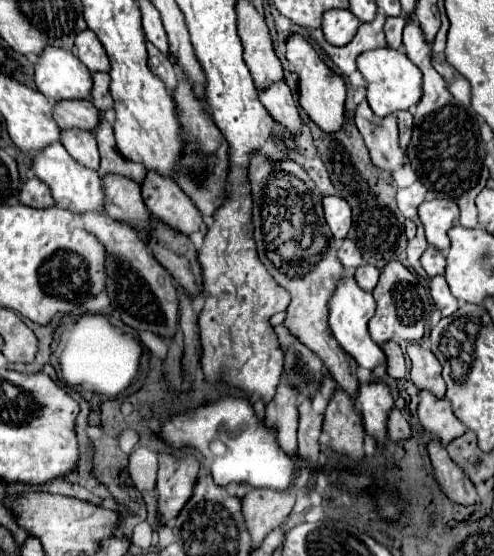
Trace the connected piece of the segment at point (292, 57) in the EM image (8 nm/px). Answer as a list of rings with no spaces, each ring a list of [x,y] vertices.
[[[289,35],[287,37],[287,53],[285,53],[289,65],[295,69],[299,81],[299,105],[303,111],[327,133],[339,129],[343,125],[343,105],[345,105],[345,81],[341,75],[335,75],[317,55],[313,45],[303,35]]]

